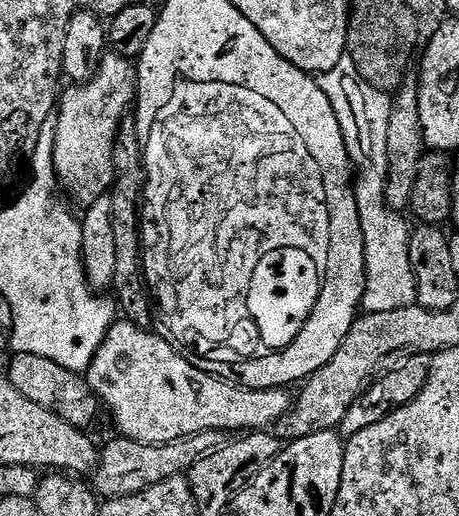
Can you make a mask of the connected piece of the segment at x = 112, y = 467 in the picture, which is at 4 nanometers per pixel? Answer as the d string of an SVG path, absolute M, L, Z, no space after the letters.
M222 429L203 431L166 445L144 445L120 435L114 438L100 450L99 468L91 477L92 488L105 499L130 497L147 491L147 487L155 487L155 483L188 474L190 467L199 463L199 459L227 447L231 440L230 434L224 433Z

